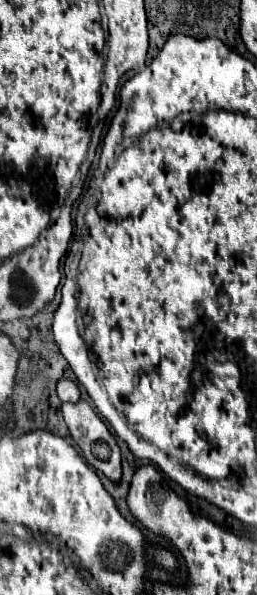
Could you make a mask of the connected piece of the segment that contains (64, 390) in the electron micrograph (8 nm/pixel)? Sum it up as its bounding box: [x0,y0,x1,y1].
[56,379,80,403]

